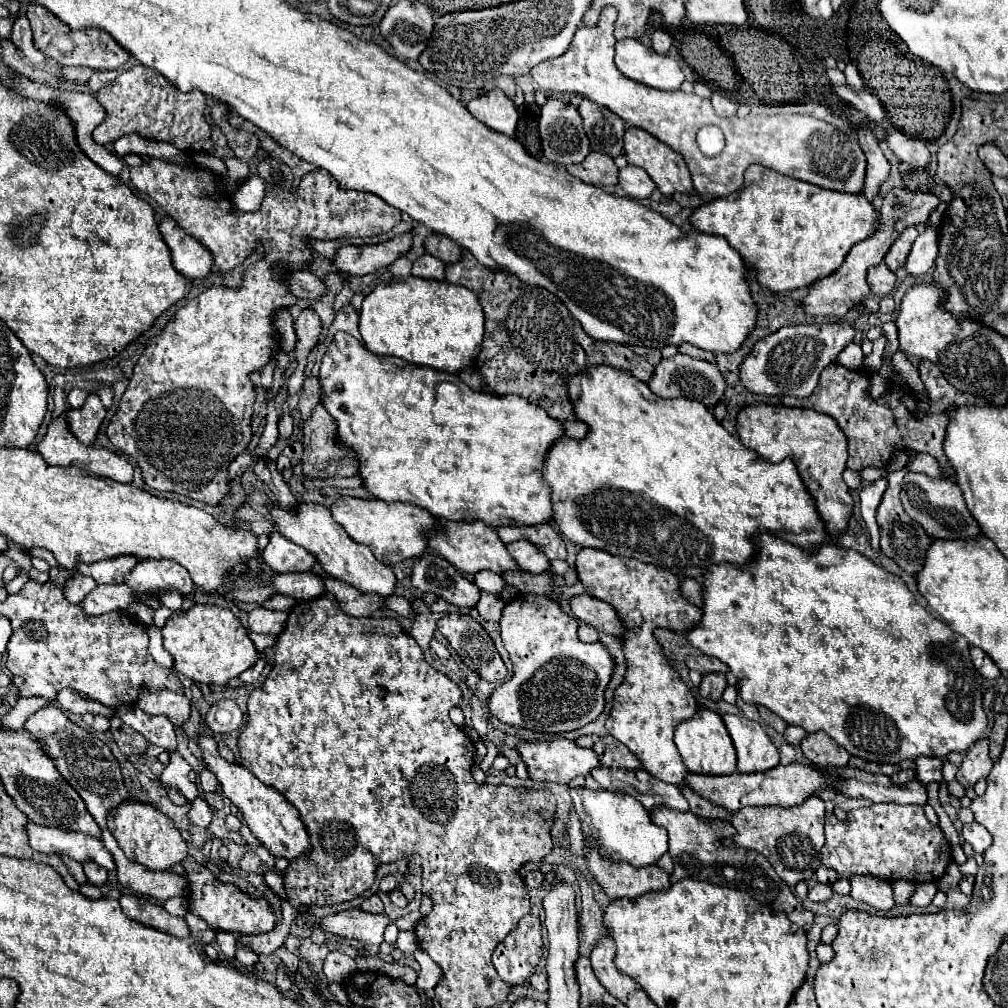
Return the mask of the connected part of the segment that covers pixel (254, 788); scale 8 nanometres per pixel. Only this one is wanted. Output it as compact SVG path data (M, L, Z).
M201 736L197 738L197 744L203 752L203 762L205 766L217 776L217 780L223 786L223 794L241 810L241 814L245 816L251 832L255 834L255 838L265 844L269 848L269 852L273 856L283 856L289 862L299 858L301 854L307 854L309 848L309 838L307 838L307 830L297 814L297 810L279 794L275 792L271 786L261 784L247 768L243 768L241 764L231 764L227 760L223 760L217 752L217 742L213 738Z

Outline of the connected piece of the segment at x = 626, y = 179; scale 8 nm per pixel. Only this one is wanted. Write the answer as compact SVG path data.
M625 166L619 170L619 186L623 192L635 200L649 198L655 190L655 182L649 178L649 174L643 168Z

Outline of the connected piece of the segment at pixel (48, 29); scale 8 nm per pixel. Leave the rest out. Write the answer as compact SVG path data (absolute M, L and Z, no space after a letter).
M39 4L27 6L27 18L33 28L35 46L43 54L57 60L61 66L89 66L93 70L113 70L129 60L129 52L125 48L121 48L111 34L107 34L99 28L71 30L65 22L61 22L55 14L51 14L45 6L39 6Z

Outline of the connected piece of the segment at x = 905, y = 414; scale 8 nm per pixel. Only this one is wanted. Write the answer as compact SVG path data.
M923 360L917 370L923 380L927 398L929 398L929 410L923 416L919 416L921 408L919 408L919 398L915 392L911 392L905 386L891 380L887 386L887 394L883 394L881 398L871 398L869 396L871 374L865 368L849 370L841 364L831 364L821 372L819 384L811 396L807 396L803 400L797 400L793 396L785 396L783 404L785 406L799 406L799 408L813 408L817 412L827 412L829 416L833 416L847 434L847 442L849 442L847 468L851 468L851 470L859 472L867 466L887 468L889 462L893 460L895 452L927 452L939 460L939 464L943 466L943 470L951 478L951 472L949 472L951 462L947 460L947 456L943 452L945 430L949 424L947 412L949 412L949 408L957 408L957 406L967 406L967 404L975 404L975 406L981 404L983 406L989 402L985 402L983 398L979 400L979 398L973 398L971 394L955 390L945 380L941 370L929 360Z

